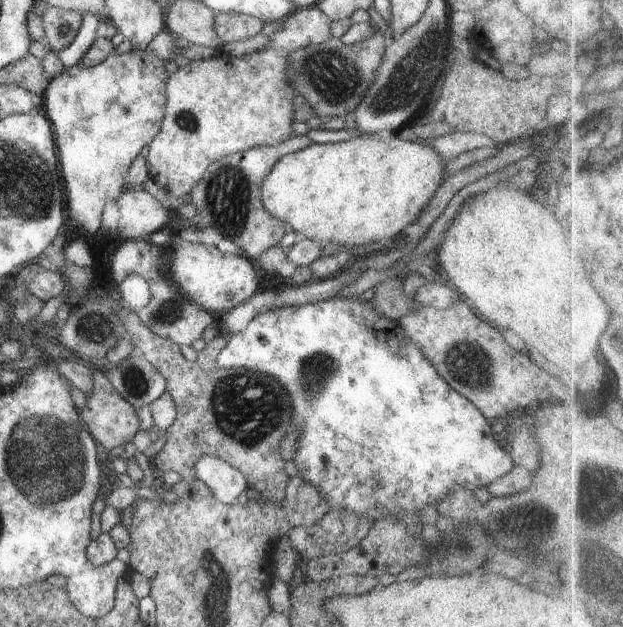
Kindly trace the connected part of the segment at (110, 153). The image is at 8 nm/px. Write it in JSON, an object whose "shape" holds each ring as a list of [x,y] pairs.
{"shape":[[[131,49],[130,52],[120,53],[114,51],[110,53],[110,56],[93,67],[86,67],[82,64],[73,66],[72,68],[64,67],[64,72],[60,73],[60,76],[56,76],[54,80],[50,80],[50,84],[46,86],[46,90],[44,90],[43,100],[44,100],[44,111],[45,116],[50,121],[52,125],[52,130],[54,134],[54,142],[57,148],[57,156],[59,160],[59,165],[61,168],[61,173],[64,179],[64,186],[66,189],[66,202],[68,202],[68,225],[66,230],[72,230],[76,235],[84,235],[86,237],[91,236],[100,230],[103,232],[103,228],[101,227],[102,223],[102,214],[105,209],[105,205],[107,202],[116,201],[117,198],[126,190],[127,188],[127,174],[132,161],[140,155],[140,151],[144,146],[148,146],[158,132],[160,132],[162,126],[162,119],[165,115],[166,108],[166,80],[169,76],[168,70],[166,70],[166,63],[164,60],[160,60],[160,58],[156,58],[152,54],[152,52],[148,52],[147,50],[136,50]]]}

